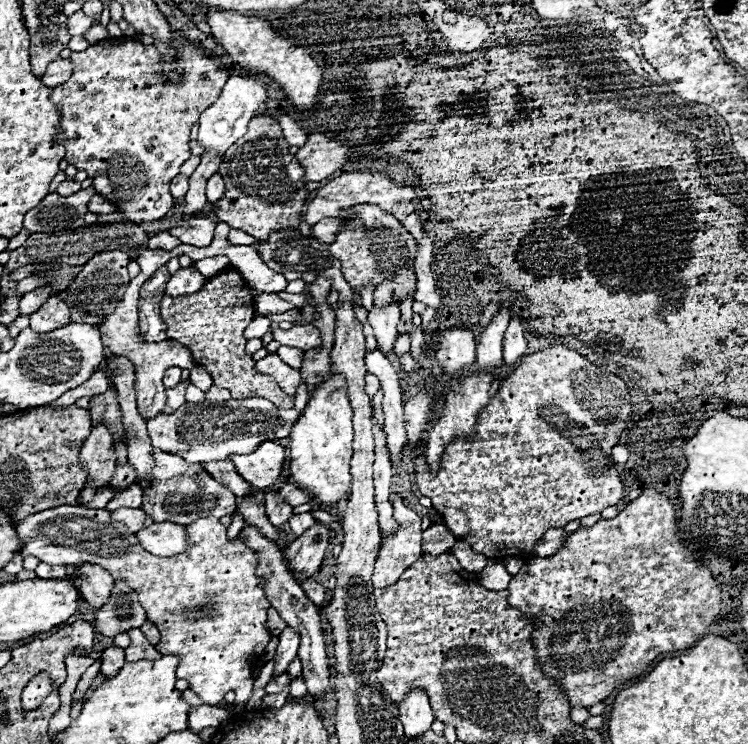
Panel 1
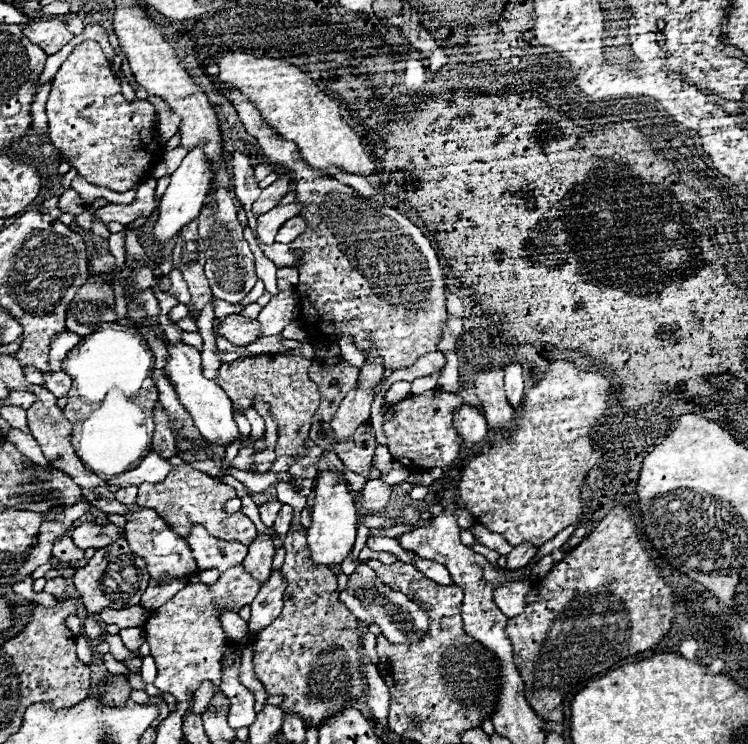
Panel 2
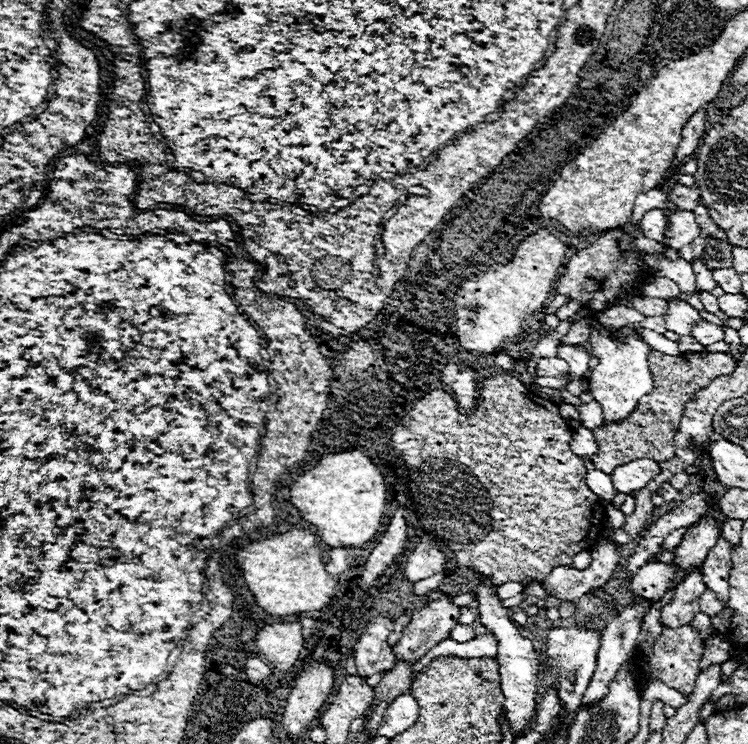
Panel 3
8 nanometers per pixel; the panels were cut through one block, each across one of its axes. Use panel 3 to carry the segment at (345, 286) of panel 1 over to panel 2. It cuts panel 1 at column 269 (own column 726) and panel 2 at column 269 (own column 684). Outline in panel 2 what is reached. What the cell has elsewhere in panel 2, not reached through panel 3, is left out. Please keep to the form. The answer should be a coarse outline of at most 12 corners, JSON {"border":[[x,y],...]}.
{"border":[[260,244],[266,258],[276,264],[296,268],[302,252],[290,244]]}

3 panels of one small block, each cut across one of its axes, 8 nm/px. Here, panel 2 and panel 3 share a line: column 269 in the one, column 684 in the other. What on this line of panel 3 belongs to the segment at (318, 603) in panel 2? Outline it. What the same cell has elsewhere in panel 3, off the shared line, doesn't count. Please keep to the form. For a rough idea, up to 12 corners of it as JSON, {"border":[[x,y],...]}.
{"border":[[690,624],[664,628],[640,668],[682,694],[696,684],[704,642]]}

